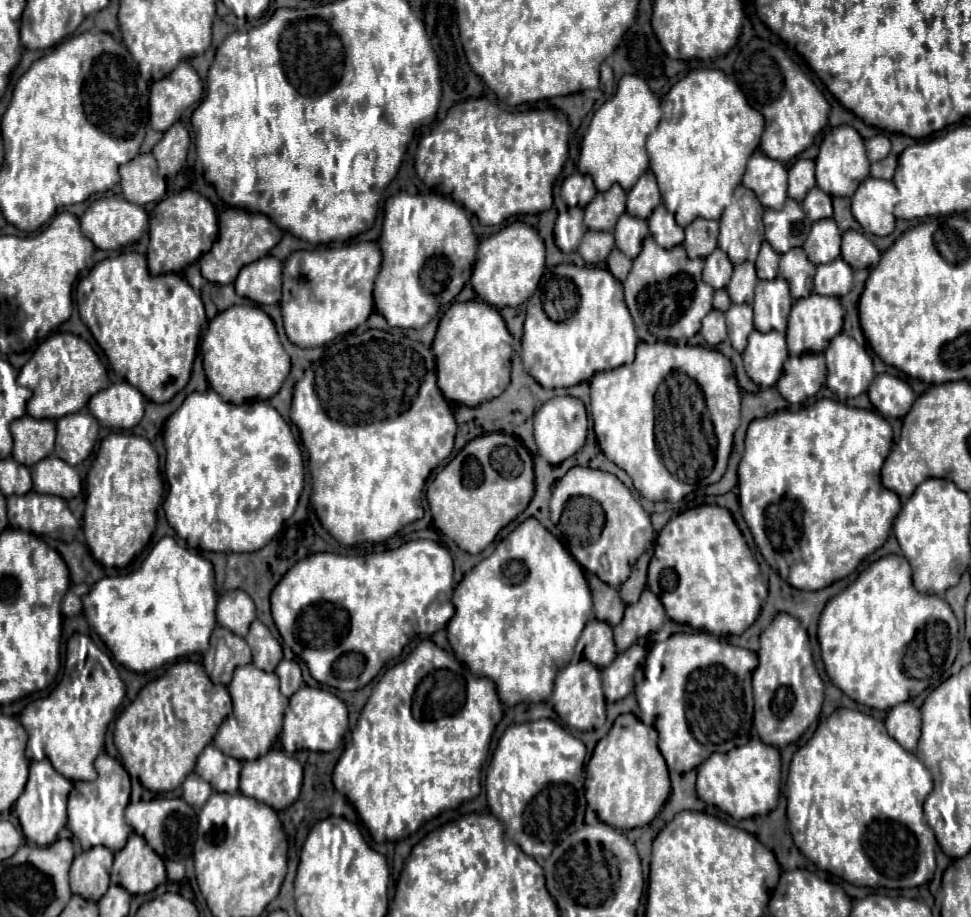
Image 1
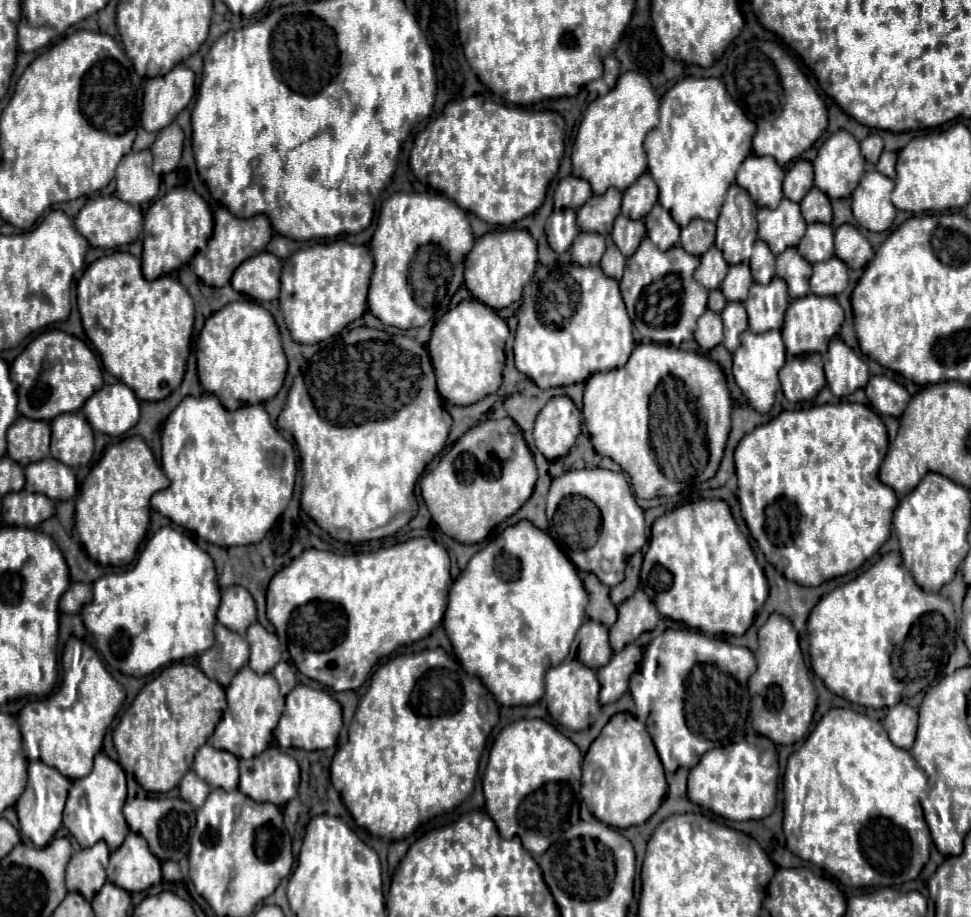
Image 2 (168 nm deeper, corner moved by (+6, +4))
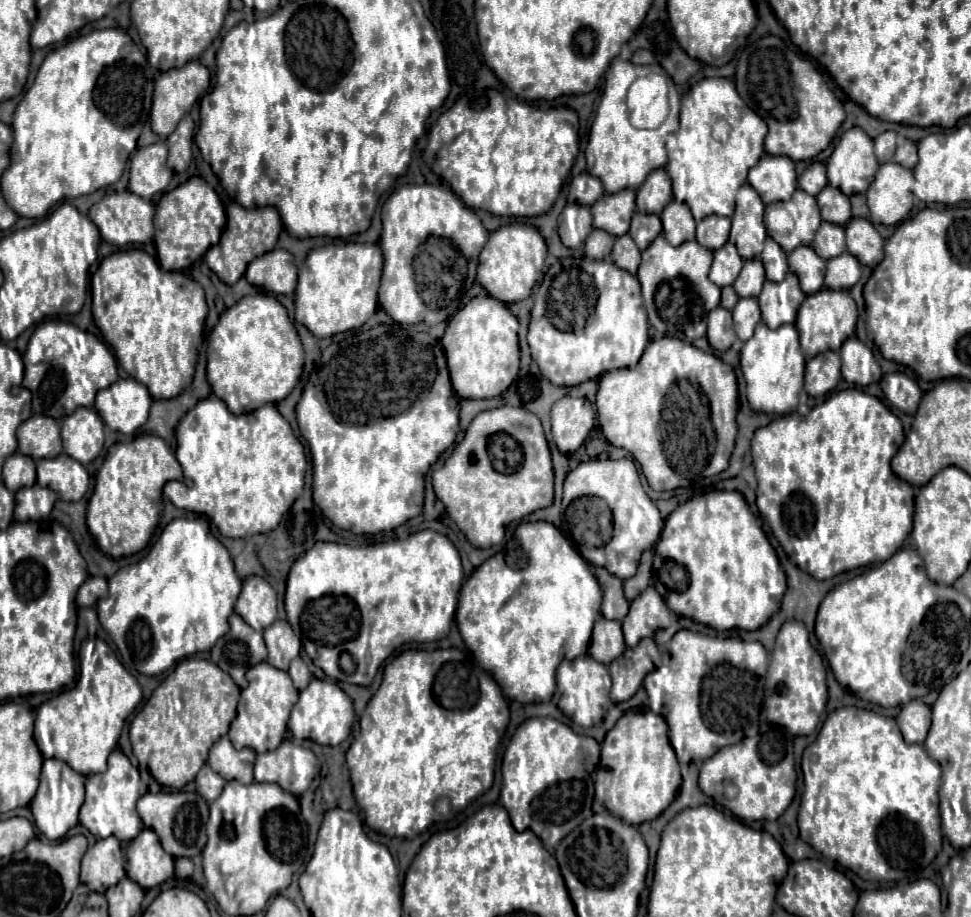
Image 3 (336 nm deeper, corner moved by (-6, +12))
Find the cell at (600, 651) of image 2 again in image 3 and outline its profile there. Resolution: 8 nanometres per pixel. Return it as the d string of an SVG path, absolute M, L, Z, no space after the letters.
M605 617L597 619L593 637L591 637L591 645L589 645L589 655L599 663L609 665L623 651L625 651L625 641L623 641L621 623L609 621Z

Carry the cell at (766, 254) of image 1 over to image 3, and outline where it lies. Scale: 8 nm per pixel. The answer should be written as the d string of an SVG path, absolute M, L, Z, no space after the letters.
M767 237L767 241L765 241L765 249L761 253L761 261L765 265L765 273L767 273L769 281L777 281L779 283L779 281L785 279L785 275L789 271L787 255L771 237Z

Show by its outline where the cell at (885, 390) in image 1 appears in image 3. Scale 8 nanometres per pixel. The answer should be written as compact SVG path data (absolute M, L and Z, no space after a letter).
M889 373L881 379L881 389L885 399L905 415L915 415L923 391L905 373Z

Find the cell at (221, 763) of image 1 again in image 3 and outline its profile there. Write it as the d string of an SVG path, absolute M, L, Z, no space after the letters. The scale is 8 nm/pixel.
M227 737L215 741L209 751L209 767L223 775L223 779L239 781L239 783L253 783L253 763L257 753L253 749L235 749Z

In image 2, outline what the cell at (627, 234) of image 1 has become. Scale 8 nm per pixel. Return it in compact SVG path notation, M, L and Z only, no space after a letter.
M617 215L613 231L611 231L611 239L619 247L619 251L623 251L625 257L631 257L635 253L643 237L645 237L643 221L635 221L635 219L627 219L625 215Z

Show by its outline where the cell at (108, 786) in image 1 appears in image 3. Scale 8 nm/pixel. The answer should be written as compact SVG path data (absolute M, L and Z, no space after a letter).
M115 749L109 755L107 771L87 777L87 783L85 783L87 795L79 811L81 825L85 825L97 839L107 835L115 835L119 841L135 839L135 835L139 835L139 831L143 829L143 823L135 809L135 803L139 799L139 785L141 785L141 779L139 779L137 767L131 765L131 761L123 755L121 749Z

